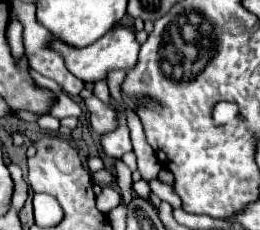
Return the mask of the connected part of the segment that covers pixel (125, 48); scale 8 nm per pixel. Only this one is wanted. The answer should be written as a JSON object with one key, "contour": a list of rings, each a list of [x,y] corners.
{"contour":[[[121,25],[113,27],[107,35],[103,35],[103,39],[95,41],[89,47],[75,49],[75,47],[69,47],[67,43],[63,43],[61,39],[55,39],[55,37],[51,37],[49,47],[53,47],[63,57],[67,69],[71,69],[85,83],[95,83],[99,79],[105,79],[107,71],[111,71],[111,69],[125,69],[127,71],[129,67],[133,67],[133,63],[137,63],[137,51],[139,51],[135,31],[131,27],[121,27]]]}

